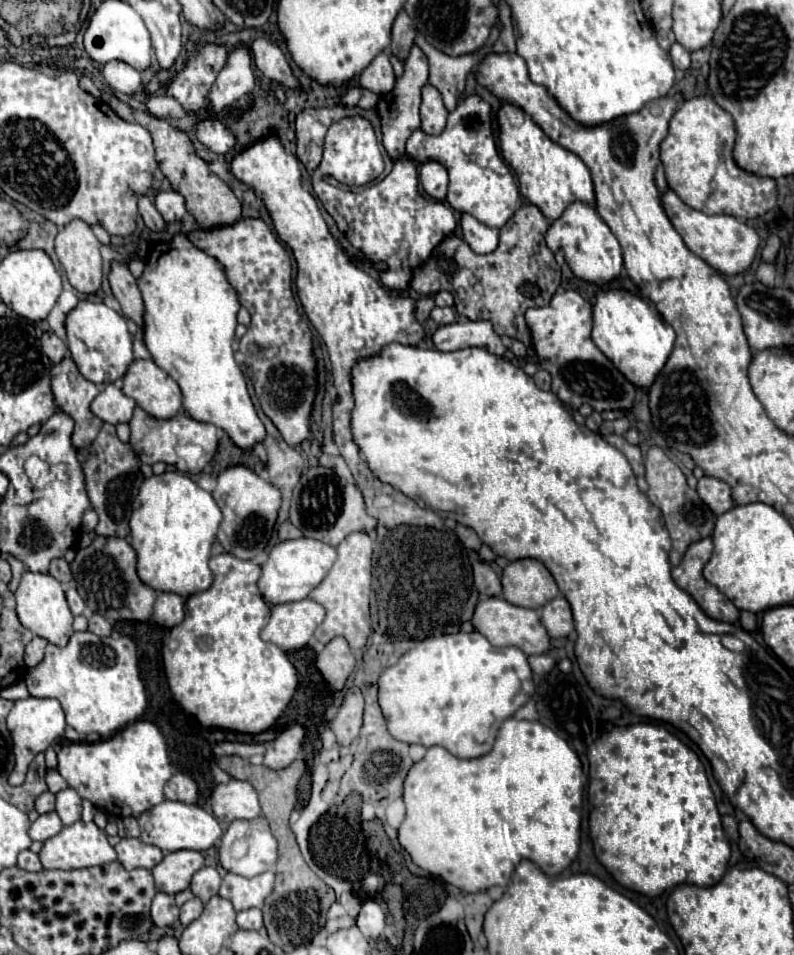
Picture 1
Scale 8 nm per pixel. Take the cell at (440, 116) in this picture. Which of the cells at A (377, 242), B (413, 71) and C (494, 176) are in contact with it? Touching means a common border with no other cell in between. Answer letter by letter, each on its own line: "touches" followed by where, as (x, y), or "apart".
A: apart
B: touches (419, 105)
C: touches (435, 134)

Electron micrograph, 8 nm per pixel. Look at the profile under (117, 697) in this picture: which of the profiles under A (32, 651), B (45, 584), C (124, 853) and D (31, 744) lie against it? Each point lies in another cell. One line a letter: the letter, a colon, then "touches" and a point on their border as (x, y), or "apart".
A: touches (41, 659)
B: touches (61, 646)
C: apart
D: touches (57, 700)

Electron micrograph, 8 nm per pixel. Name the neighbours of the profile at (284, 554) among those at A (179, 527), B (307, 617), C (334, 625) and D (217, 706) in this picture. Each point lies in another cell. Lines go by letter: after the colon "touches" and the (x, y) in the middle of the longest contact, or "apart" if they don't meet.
A: apart
B: touches (291, 601)
C: touches (323, 578)
D: touches (260, 592)

